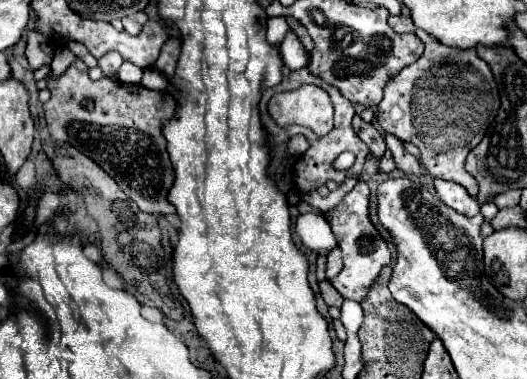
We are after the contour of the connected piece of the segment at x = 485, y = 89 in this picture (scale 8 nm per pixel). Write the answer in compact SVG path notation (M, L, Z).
M390 17L388 23L398 33L416 33L426 43L426 53L422 53L412 65L404 67L394 81L388 81L384 99L378 105L378 125L384 133L414 143L422 153L422 165L432 177L456 181L466 187L470 197L476 197L478 183L468 175L464 161L482 141L488 125L500 109L490 67L476 55L476 49L444 47L432 35L416 27L410 17Z

